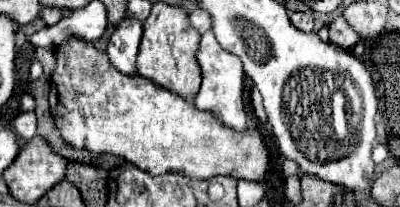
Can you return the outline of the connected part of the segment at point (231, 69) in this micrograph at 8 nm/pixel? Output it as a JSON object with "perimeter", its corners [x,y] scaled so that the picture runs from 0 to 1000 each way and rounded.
{"perimeter":[[[515,150],[505,169],[505,198],[500,198],[495,304],[500,304],[500,333],[505,333],[505,411],[500,411],[500,440],[485,478],[485,507],[495,527],[510,527],[510,536],[535,536],[540,565],[560,604],[570,604],[590,633],[610,633],[620,614],[620,575],[615,575],[610,488],[605,488],[610,343],[605,343],[600,285],[590,285],[590,266],[560,246],[550,227],[550,208],[540,208],[540,179],[530,169],[530,150]]]}

